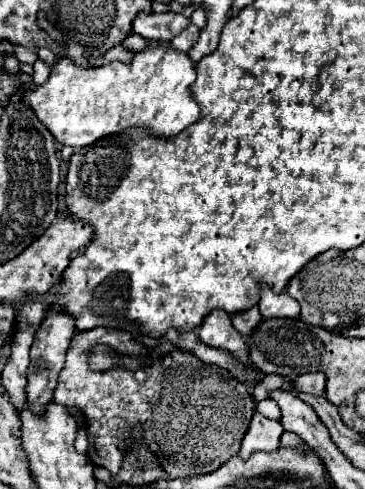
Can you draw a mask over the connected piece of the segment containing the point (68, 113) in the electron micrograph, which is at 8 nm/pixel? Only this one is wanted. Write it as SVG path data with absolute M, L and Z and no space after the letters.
M171 46L137 52L131 64L109 62L87 70L69 58L61 58L51 68L45 84L25 92L25 102L63 146L83 148L101 138L123 134L129 128L139 128L147 136L169 140L199 116L199 108L189 92L193 80L195 64L187 54Z

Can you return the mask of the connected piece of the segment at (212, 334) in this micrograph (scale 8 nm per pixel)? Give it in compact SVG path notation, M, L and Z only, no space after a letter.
M213 310L205 322L199 328L199 338L203 344L211 346L211 348L221 348L227 350L237 362L241 362L245 368L251 368L251 360L249 360L249 350L241 338L241 334L233 328L231 318L221 312L221 310Z

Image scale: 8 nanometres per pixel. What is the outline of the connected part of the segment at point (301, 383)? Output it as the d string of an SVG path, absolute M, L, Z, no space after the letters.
M311 372L305 376L297 376L295 378L295 390L313 394L313 396L323 396L325 394L325 376L323 372Z

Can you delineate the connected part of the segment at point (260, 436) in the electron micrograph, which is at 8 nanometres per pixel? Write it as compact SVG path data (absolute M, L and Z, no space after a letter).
M255 412L253 420L249 424L249 430L247 430L245 438L243 438L239 456L243 460L247 460L255 452L273 452L273 450L277 450L283 432L285 430L283 430L281 422L269 420L263 414Z

